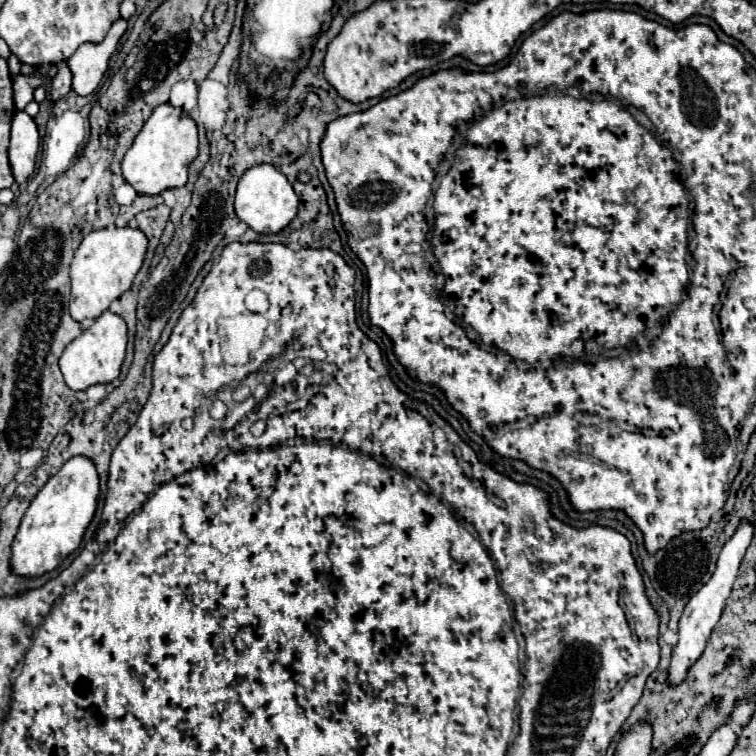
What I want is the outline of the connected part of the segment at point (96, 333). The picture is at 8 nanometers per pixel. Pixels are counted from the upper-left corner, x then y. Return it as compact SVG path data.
M103 312L95 324L87 330L83 330L75 340L67 344L59 358L59 368L63 372L65 384L71 390L87 390L93 384L107 384L113 382L119 372L125 358L125 344L127 344L127 326L125 320L113 312Z

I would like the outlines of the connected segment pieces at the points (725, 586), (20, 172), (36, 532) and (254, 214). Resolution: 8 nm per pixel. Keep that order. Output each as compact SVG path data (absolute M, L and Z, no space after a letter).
M743 520L737 526L735 534L723 544L719 560L717 560L717 568L715 568L711 580L687 602L685 612L683 612L683 616L679 620L679 642L673 648L673 658L671 658L671 666L669 666L669 682L671 684L683 682L683 676L687 674L687 668L691 668L691 664L703 654L705 644L707 644L707 640L711 636L711 630L719 622L721 612L725 608L725 602L727 602L727 598L731 594L731 586L733 586L735 578L737 578L739 564L741 564L741 560L745 556L745 550L751 544L751 538L753 538L753 524Z
M15 112L11 120L11 144L9 144L9 162L15 182L23 184L33 174L37 152L39 132L33 118L25 112Z
M85 456L67 460L67 464L63 464L63 468L49 478L25 512L11 546L11 572L23 578L39 578L45 572L55 570L71 552L79 548L83 534L97 510L97 498L99 476L95 464Z
M259 164L255 168L249 168L237 184L237 196L235 196L237 218L259 234L281 232L297 216L297 208L299 198L295 196L291 182L271 164Z

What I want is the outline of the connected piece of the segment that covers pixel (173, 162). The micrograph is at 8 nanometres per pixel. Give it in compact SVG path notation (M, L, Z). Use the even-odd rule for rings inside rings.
M161 104L153 110L153 114L143 124L137 134L133 146L123 158L123 178L139 192L139 194L161 194L167 188L177 188L187 184L187 166L199 154L197 126L195 120L183 110Z

